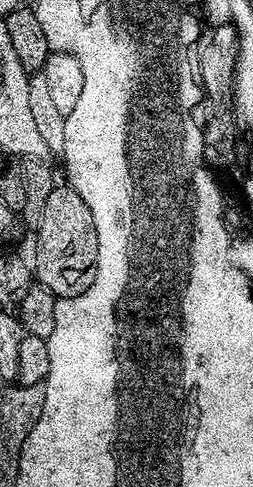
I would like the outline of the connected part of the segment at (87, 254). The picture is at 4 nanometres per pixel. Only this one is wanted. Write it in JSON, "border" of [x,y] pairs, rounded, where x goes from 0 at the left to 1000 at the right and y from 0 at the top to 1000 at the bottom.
{"border":[[[225,382],[198,390],[198,409],[182,415],[158,466],[138,470],[142,542],[134,534],[134,567],[174,591],[233,614],[292,612],[340,595],[372,579],[379,532],[387,530],[387,480],[372,472],[372,439],[340,415],[324,415],[324,398],[308,398],[281,382]]]}

